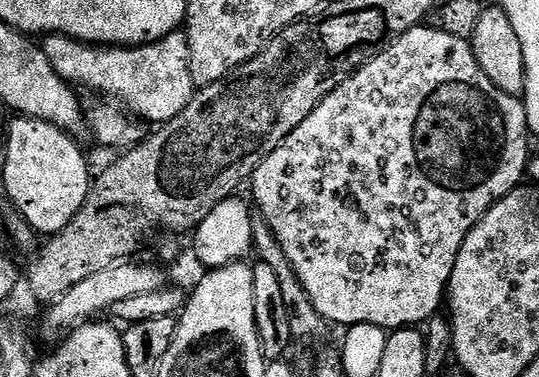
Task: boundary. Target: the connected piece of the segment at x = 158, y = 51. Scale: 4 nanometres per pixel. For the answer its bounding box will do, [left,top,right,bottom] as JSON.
[41,31,197,123]

